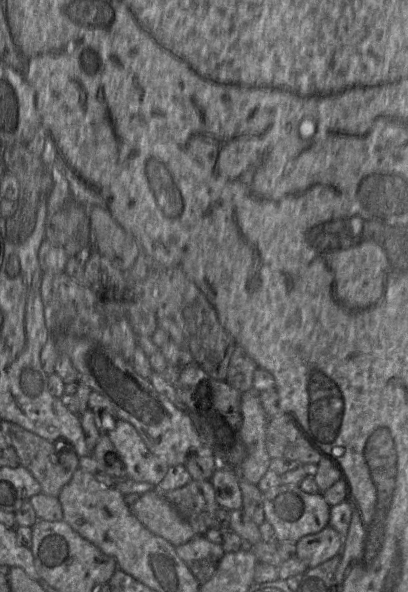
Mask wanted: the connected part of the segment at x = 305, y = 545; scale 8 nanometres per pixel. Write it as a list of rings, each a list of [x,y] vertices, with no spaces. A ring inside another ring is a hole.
[[[330,525],[316,534],[307,535],[296,543],[297,557],[308,568],[319,564],[340,554],[343,548],[343,537]]]

